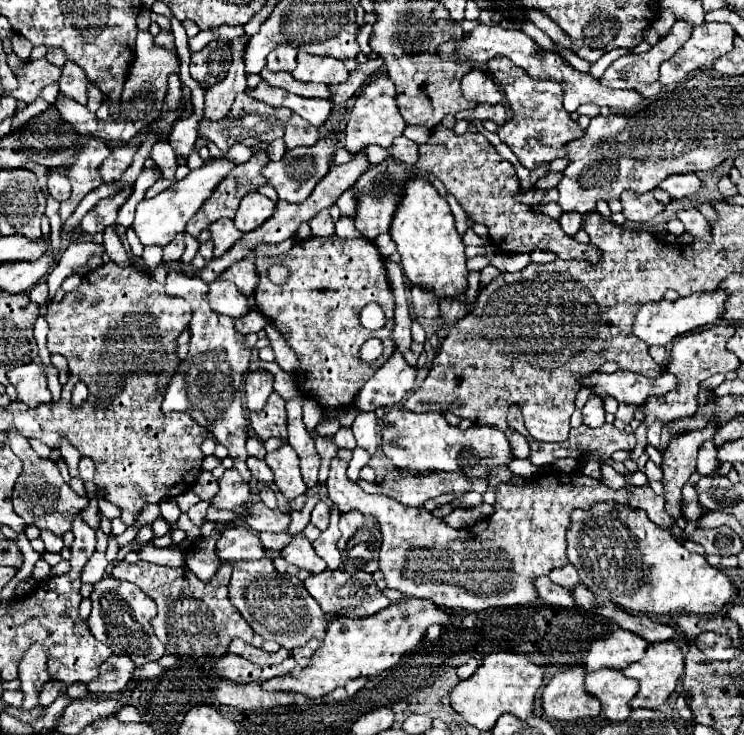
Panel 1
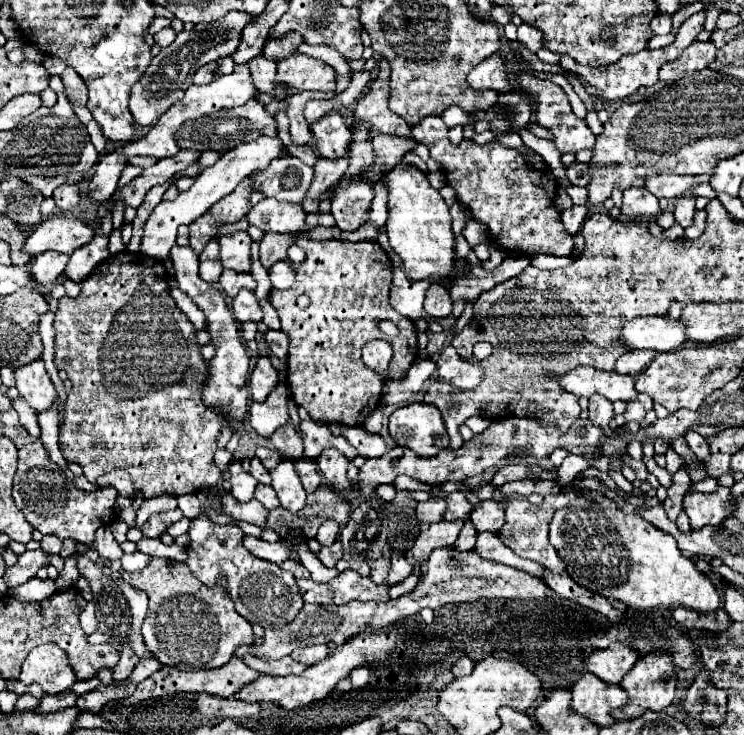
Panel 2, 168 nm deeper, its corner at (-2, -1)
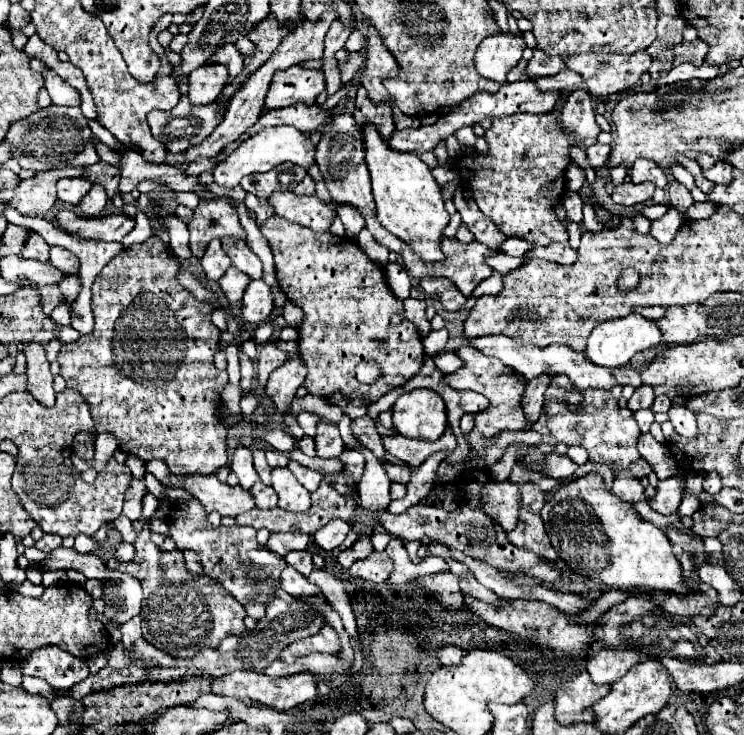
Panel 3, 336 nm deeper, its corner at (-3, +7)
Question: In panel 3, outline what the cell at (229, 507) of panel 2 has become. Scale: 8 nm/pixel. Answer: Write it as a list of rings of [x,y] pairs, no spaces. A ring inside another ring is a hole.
[[[214,474],[212,476],[186,476],[182,486],[190,496],[200,500],[206,512],[218,512],[220,516],[238,516],[240,512],[248,512],[254,508],[254,500],[242,486],[228,486],[220,482]]]

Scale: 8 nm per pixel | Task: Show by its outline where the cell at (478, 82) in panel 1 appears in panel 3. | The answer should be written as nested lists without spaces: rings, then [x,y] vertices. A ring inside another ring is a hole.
[[[498,32],[480,42],[476,50],[476,70],[480,76],[498,84],[506,82],[506,74],[518,64],[526,42],[522,34]]]

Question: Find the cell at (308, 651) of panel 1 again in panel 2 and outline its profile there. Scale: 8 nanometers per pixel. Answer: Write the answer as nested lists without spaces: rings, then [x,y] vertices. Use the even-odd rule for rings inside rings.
[[[317,644],[295,649],[291,658],[306,666],[311,666],[323,660],[327,654],[329,654],[329,648],[325,644]]]

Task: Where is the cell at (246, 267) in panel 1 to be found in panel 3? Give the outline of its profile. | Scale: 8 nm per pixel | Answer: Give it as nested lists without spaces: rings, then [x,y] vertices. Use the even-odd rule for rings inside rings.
[[[228,268],[228,272],[218,280],[226,298],[230,300],[230,304],[238,304],[242,300],[242,294],[246,290],[246,286],[250,284],[250,278],[244,276],[238,268]]]

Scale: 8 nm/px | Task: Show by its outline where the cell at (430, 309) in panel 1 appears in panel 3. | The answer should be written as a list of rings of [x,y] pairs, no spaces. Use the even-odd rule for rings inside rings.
[[[426,276],[426,278],[420,280],[420,288],[424,290],[424,294],[438,294],[440,296],[440,304],[448,312],[460,310],[464,306],[464,302],[466,302],[466,298],[462,296],[462,292],[448,278]]]

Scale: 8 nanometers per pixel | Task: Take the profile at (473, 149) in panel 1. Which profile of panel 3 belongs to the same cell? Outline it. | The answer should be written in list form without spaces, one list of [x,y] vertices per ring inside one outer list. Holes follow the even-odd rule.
[[[522,112],[492,118],[492,128],[486,130],[484,138],[490,148],[488,156],[466,156],[458,161],[462,180],[474,192],[478,208],[508,236],[524,238],[534,246],[566,242],[568,234],[554,214],[554,204],[564,196],[564,172],[572,162],[570,148],[576,140],[560,128],[556,114]]]

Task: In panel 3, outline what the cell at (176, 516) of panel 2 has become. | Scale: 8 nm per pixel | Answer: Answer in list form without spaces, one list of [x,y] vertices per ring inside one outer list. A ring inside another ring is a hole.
[[[146,520],[142,532],[134,542],[136,556],[132,562],[120,564],[116,560],[108,560],[108,568],[126,572],[134,576],[144,590],[142,612],[144,620],[144,638],[152,640],[156,648],[164,648],[170,656],[176,658],[192,658],[196,650],[202,648],[218,648],[220,640],[234,634],[240,636],[244,628],[244,606],[230,596],[216,580],[210,576],[194,576],[186,570],[182,552],[158,552],[158,548],[150,540],[150,520]]]

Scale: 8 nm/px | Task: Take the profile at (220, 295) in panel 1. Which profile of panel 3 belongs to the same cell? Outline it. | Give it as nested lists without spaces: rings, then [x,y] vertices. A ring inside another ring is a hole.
[[[254,280],[248,284],[242,298],[242,318],[254,324],[266,322],[274,310],[274,296],[264,280]]]

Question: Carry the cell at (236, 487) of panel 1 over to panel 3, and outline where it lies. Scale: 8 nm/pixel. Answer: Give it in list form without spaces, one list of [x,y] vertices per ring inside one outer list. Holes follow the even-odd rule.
[[[238,446],[238,448],[232,452],[230,470],[240,478],[240,486],[242,486],[244,490],[250,490],[252,484],[258,480],[258,472],[254,470],[252,450],[250,450],[250,448]]]

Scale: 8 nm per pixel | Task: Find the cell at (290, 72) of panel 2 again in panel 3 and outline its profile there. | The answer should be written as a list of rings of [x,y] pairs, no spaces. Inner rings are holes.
[[[292,66],[272,76],[272,84],[266,94],[264,106],[268,110],[286,108],[298,102],[304,102],[310,106],[316,102],[316,96],[322,90],[326,90],[322,70],[304,70],[300,66]]]

